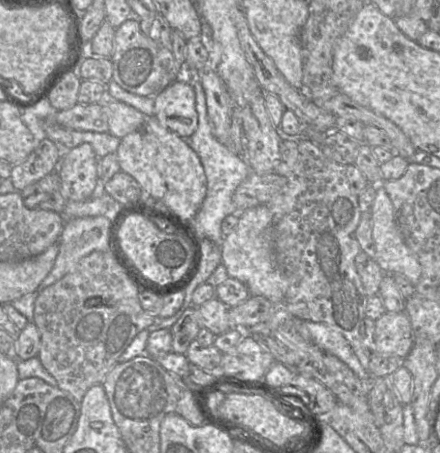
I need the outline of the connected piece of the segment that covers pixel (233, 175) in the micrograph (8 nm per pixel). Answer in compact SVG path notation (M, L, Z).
M198 103L199 122L196 131L186 138L189 146L196 152L203 165L207 180L207 192L203 203L190 221L194 232L199 239L208 239L216 244L220 244L223 239L222 221L231 214L238 214L233 195L237 187L251 174L251 169L241 157L228 149L214 135L212 125L208 118L202 113Z

